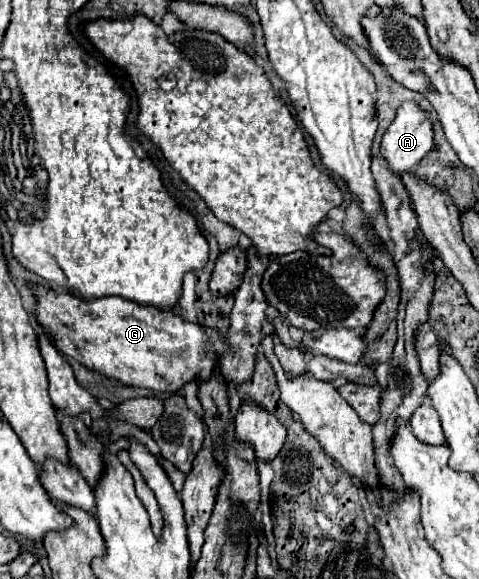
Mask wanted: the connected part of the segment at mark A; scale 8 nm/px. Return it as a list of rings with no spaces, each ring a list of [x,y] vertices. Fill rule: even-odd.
[[[404,102],[398,108],[384,136],[386,142],[380,144],[380,156],[398,176],[410,172],[432,150],[430,118],[414,102]]]

